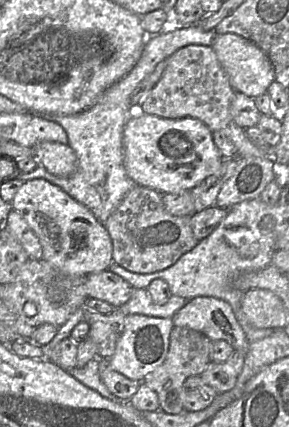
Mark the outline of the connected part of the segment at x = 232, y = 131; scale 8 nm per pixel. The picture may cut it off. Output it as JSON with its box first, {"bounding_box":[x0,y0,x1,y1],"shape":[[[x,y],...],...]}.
{"bounding_box":[139,45,273,160],"shape":[[[187,45],[175,51],[166,68],[139,105],[139,112],[168,119],[191,117],[201,120],[212,132],[221,132],[234,144],[237,156],[266,157],[273,160],[273,148],[261,149],[252,143],[245,129],[237,125],[231,114],[235,95],[229,77],[211,46]]]}

